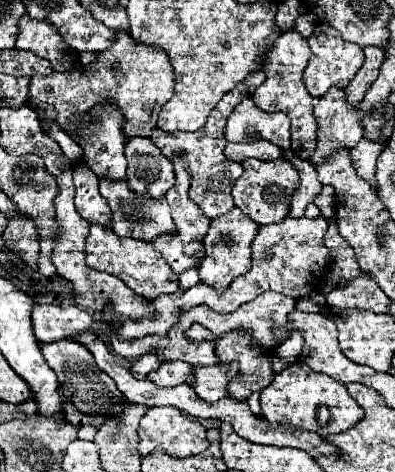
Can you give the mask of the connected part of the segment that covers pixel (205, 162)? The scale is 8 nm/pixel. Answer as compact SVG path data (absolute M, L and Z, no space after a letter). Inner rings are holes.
M262 70L255 71L248 75L243 82L239 82L231 92L227 92L227 96L223 96L223 100L219 100L219 104L211 110L211 116L207 118L205 126L199 132L175 132L175 134L167 134L161 130L155 130L153 134L157 134L155 144L161 148L161 152L165 154L173 154L175 150L181 150L183 160L189 166L189 174L191 174L191 188L189 188L189 198L203 210L203 214L207 218L215 218L215 216L223 216L227 214L231 208L235 208L233 204L233 196L231 196L231 188L235 184L235 180L239 178L239 174L243 174L243 168L239 162L227 160L227 156L223 154L223 148L227 144L227 140L223 140L223 130L225 130L225 120L229 118L229 114L233 112L233 108L247 96L251 96L253 92L265 81L265 73Z

